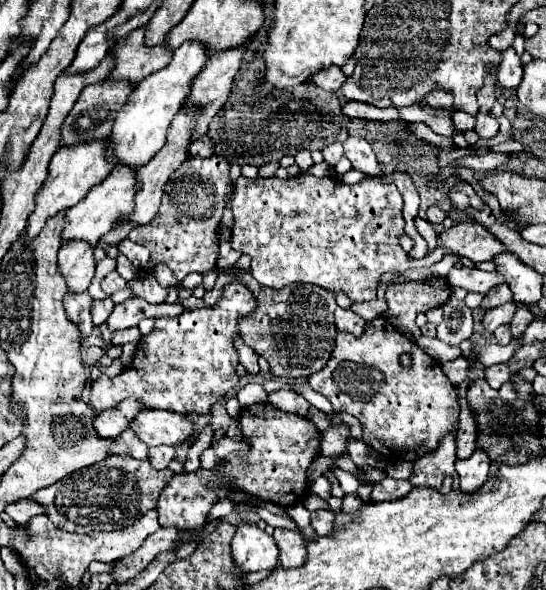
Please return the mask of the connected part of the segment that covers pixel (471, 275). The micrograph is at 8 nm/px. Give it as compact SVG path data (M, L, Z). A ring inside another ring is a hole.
M452 268L448 274L448 282L452 286L464 288L468 292L480 292L480 294L488 294L488 290L492 290L494 286L504 282L504 276L500 272L482 272L478 268Z

